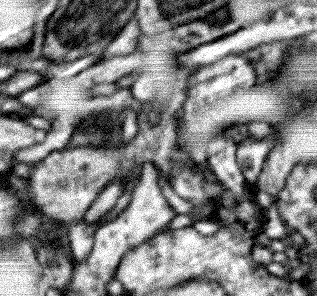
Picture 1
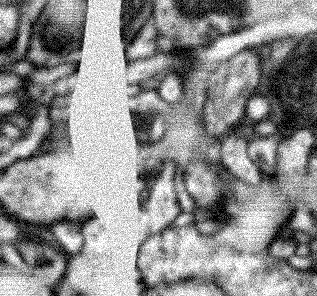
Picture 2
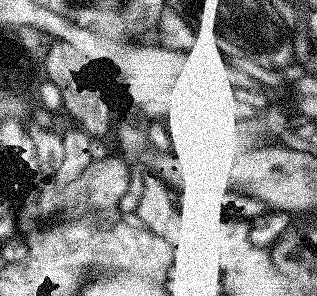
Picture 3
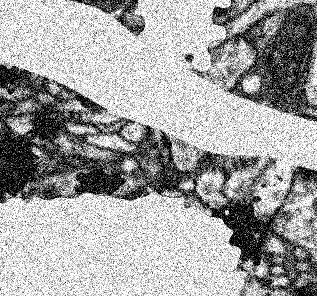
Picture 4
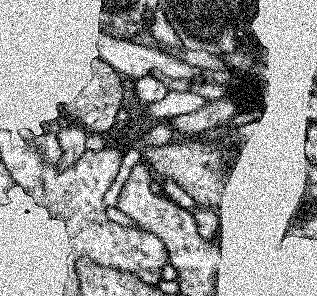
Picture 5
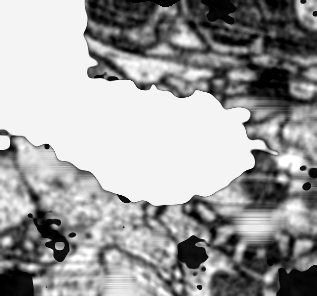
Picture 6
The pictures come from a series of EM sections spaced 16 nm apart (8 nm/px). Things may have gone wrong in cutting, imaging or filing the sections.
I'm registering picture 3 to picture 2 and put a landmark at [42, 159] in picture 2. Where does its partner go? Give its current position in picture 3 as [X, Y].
[284, 153]

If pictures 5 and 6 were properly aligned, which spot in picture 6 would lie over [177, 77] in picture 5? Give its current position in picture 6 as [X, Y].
[194, 82]

